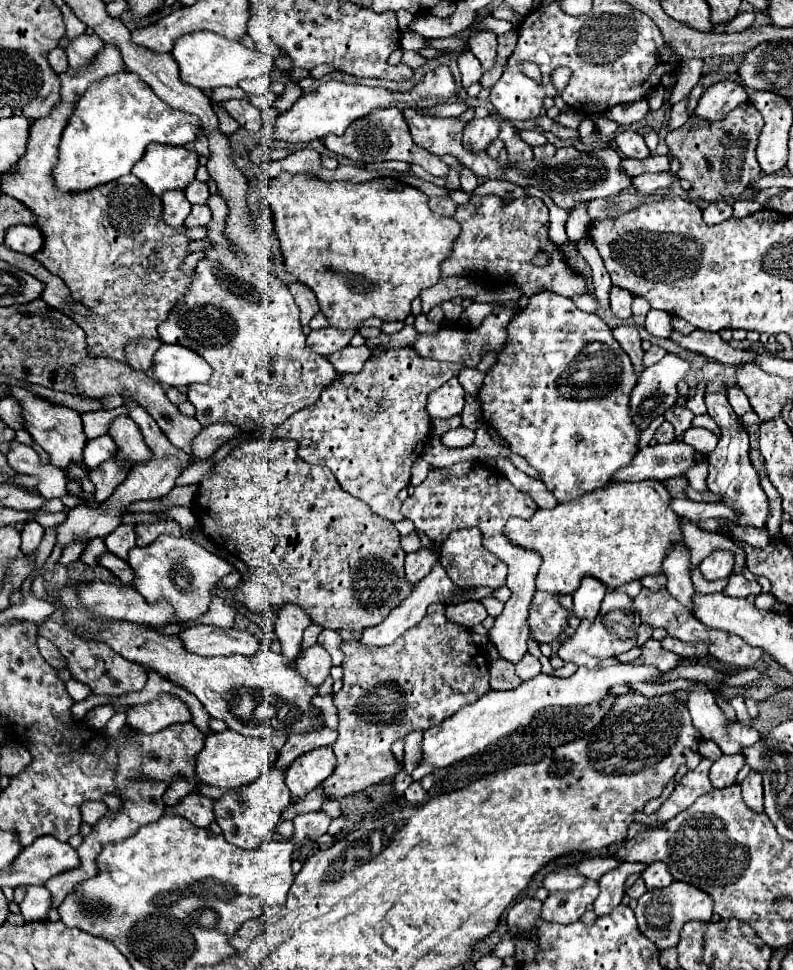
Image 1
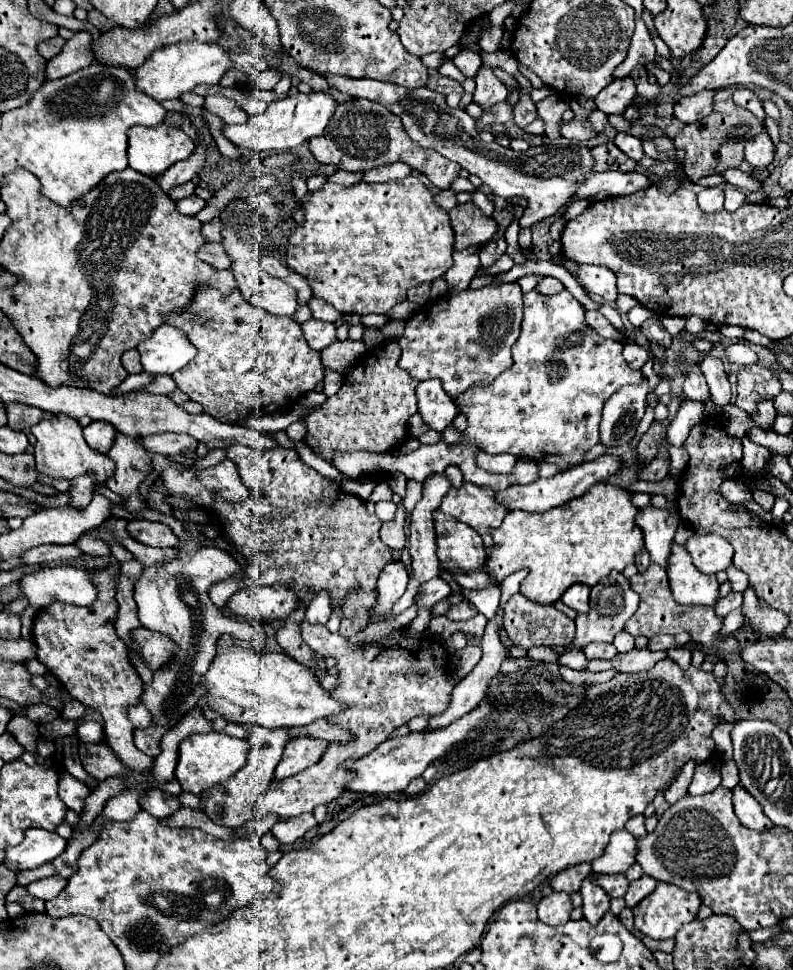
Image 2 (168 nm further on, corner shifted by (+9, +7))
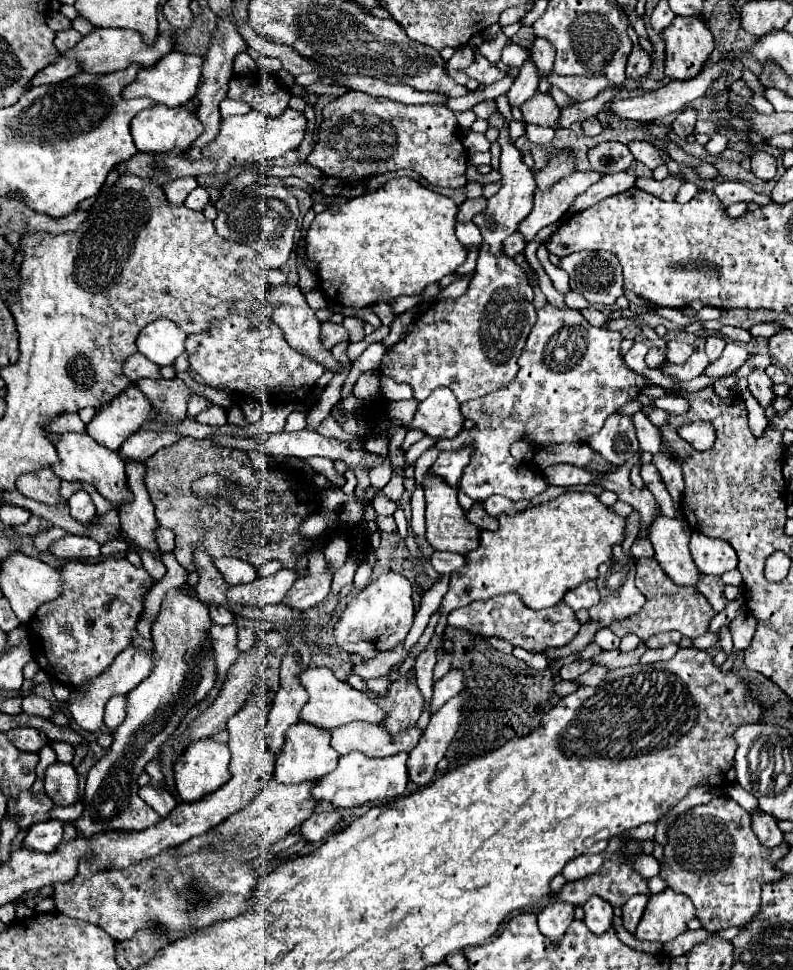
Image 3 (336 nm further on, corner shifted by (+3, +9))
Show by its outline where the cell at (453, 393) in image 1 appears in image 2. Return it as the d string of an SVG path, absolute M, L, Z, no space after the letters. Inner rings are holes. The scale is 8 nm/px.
M429 379L417 385L417 399L419 399L419 413L425 419L425 423L435 429L443 431L447 425L451 425L453 417L457 415L457 409L451 401L451 397L445 395L443 383L439 379Z

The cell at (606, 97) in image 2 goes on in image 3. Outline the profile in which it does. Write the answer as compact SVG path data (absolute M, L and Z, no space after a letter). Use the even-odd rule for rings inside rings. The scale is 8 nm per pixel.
M635 43L633 53L629 55L629 61L627 61L627 79L633 79L633 81L643 79L643 75L649 71L649 67L651 67L649 53L641 45Z

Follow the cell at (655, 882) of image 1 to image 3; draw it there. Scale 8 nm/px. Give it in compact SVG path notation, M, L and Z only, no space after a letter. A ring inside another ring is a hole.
M633 895L625 905L623 905L623 927L629 931L629 933L635 933L635 927L645 911L645 905L647 905L647 897L645 895Z

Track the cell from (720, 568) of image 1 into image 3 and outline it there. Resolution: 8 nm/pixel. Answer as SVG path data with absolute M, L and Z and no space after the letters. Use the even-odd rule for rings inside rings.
M695 531L689 547L697 569L701 569L705 575L723 575L731 569L737 569L735 549L723 539L709 539Z

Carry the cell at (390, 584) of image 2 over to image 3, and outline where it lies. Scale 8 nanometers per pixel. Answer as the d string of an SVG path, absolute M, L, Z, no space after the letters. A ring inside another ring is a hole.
M395 571L383 573L373 579L363 591L347 601L347 607L333 629L335 647L339 651L345 651L347 655L359 655L363 661L369 661L383 651L393 651L399 643L405 641L413 625L415 607L411 595L411 581Z

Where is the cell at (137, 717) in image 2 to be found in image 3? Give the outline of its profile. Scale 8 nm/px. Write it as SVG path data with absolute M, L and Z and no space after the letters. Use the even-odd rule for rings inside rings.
M111 697L109 701L107 701L107 707L105 707L105 719L103 719L103 725L109 729L109 731L115 731L121 723L123 723L123 719L127 717L125 715L125 697Z

